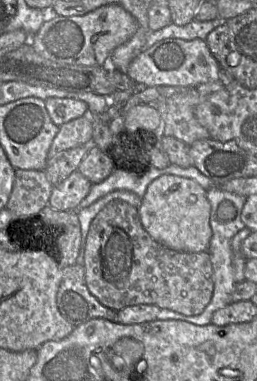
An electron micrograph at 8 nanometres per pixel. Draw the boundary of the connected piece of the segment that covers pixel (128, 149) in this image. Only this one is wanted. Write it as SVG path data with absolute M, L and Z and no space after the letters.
M140 129L123 130L113 135L113 142L107 150L117 166L137 177L144 176L151 168L150 152L157 145L158 132L149 134Z

